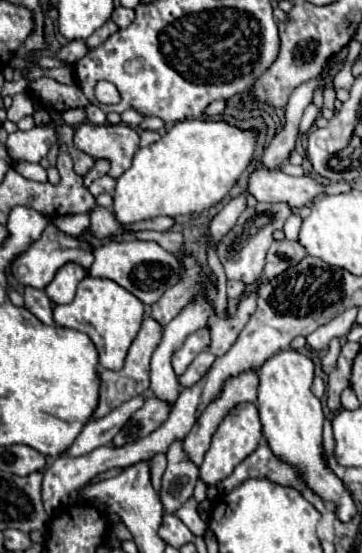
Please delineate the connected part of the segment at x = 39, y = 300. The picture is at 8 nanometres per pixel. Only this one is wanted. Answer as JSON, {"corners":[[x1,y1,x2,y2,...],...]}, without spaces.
{"corners":[[26,287,24,289,24,307,36,315,42,323,46,325,54,325,52,321,52,301,48,299,48,295,42,291,42,289,32,289,32,287]]}

